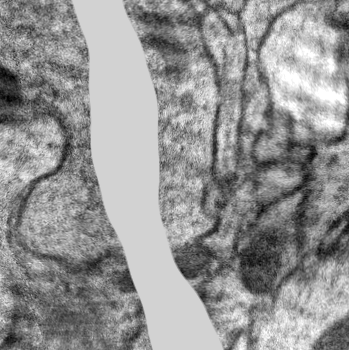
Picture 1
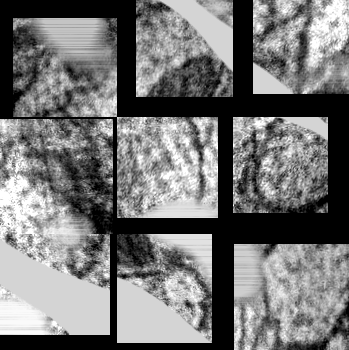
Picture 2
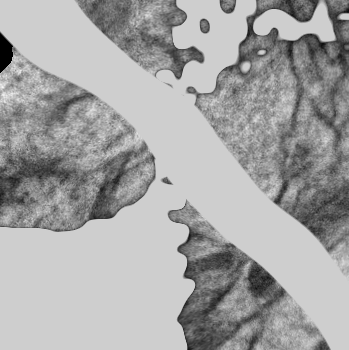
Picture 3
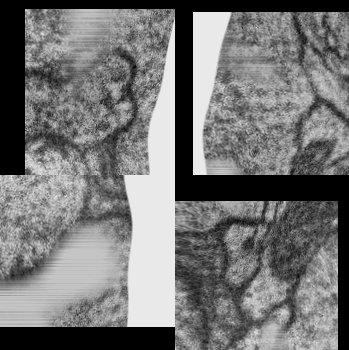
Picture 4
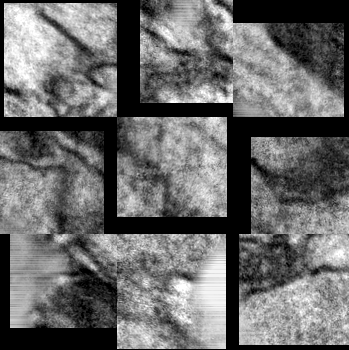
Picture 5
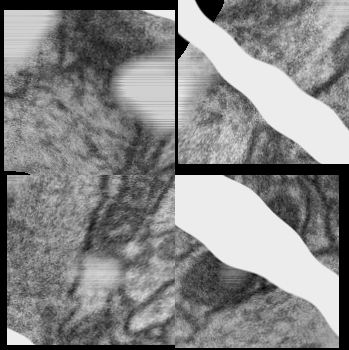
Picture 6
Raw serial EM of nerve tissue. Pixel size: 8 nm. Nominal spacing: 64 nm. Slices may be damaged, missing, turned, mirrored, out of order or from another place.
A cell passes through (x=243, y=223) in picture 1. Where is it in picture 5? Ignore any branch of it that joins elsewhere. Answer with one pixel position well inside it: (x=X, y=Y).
(x=23, y=139)

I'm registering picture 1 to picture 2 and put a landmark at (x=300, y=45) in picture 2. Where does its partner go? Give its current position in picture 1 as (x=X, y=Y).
(x=309, y=206)

